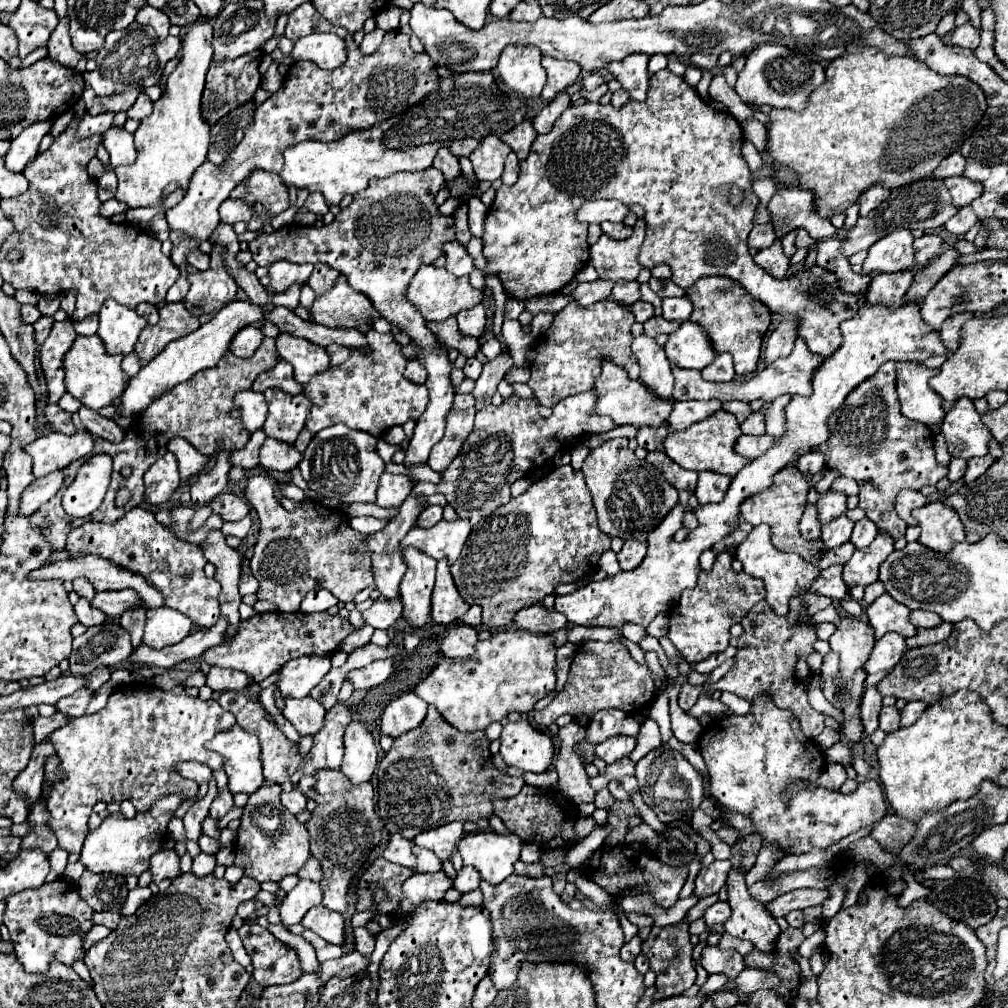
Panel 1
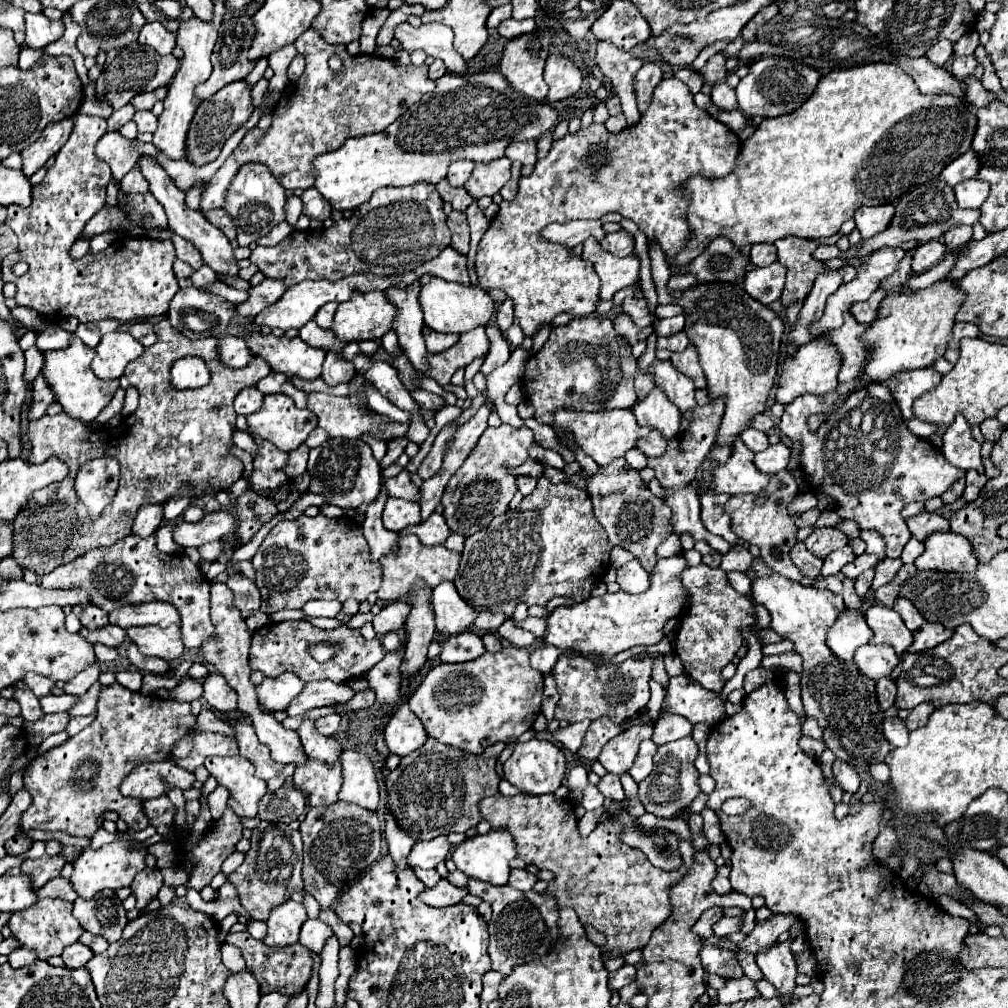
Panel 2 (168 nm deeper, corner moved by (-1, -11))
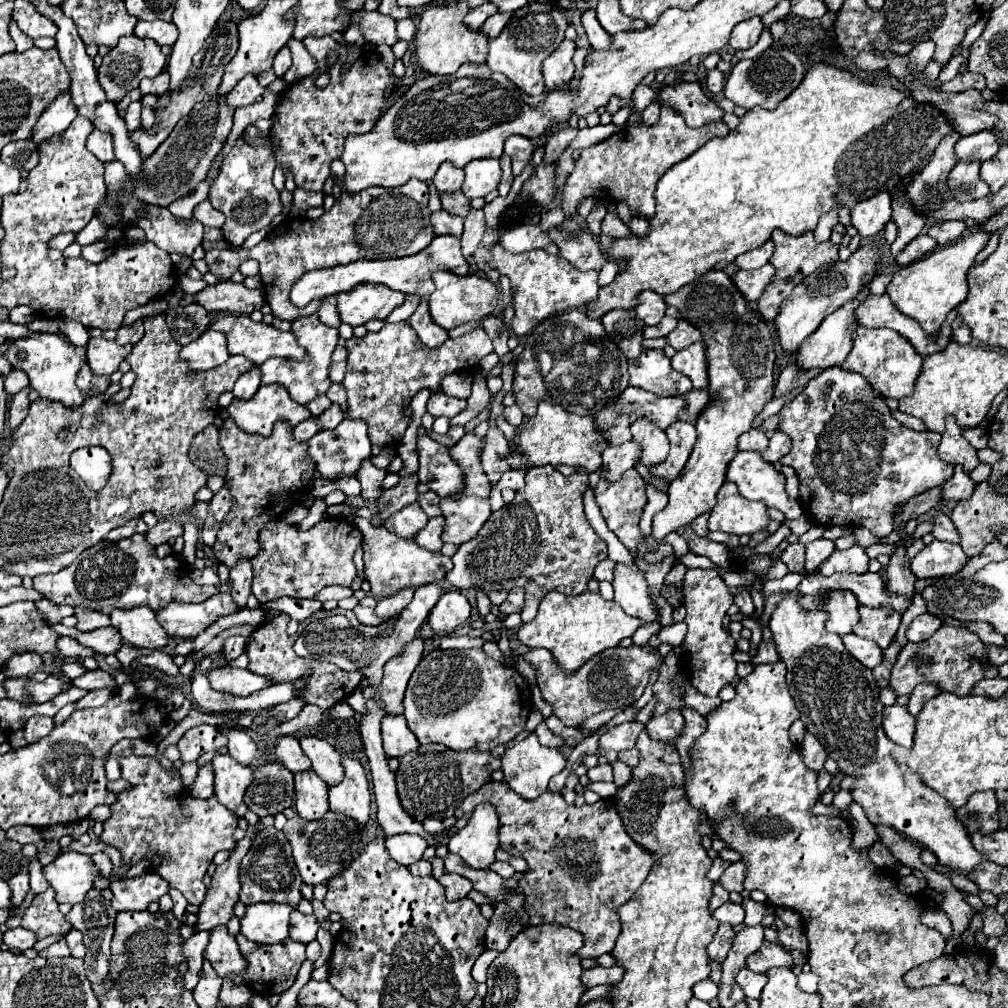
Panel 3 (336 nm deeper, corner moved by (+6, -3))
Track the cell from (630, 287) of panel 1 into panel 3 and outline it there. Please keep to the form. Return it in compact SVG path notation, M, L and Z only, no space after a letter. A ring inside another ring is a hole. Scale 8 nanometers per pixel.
M643 291L641 295L637 295L639 305L635 307L635 313L639 315L639 319L645 321L645 325L655 325L663 319L665 315L665 301L663 295L655 293L655 291Z

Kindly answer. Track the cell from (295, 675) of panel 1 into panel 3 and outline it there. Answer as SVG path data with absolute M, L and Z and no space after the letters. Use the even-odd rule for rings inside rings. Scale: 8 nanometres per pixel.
M229 665L211 669L209 681L211 681L213 689L227 691L227 693L241 695L241 697L247 697L247 695L251 695L255 691L261 691L261 689L275 683L271 677L251 673L249 669L233 669Z

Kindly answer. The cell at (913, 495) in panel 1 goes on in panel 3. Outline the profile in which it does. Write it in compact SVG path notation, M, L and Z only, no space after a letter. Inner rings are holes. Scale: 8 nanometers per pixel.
M947 515L931 517L931 523L933 523L933 531L931 531L931 535L933 535L935 539L939 539L939 541L953 541L953 543L959 541L957 529L955 529L953 521L951 521Z

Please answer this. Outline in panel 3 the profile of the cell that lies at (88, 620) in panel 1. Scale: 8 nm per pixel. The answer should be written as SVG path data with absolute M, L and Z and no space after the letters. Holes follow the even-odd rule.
M62 623L52 624L51 628L59 635L73 637L81 645L91 647L93 651L97 651L101 655L115 653L121 647L121 635L115 627L103 627L103 629L95 629L95 631L87 631L87 633L77 631L75 627L66 627Z

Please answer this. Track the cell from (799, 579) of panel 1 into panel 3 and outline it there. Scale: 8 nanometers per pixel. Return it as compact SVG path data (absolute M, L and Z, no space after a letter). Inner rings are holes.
M785 593L771 615L769 629L777 643L777 653L787 665L789 693L801 711L807 731L821 741L827 755L837 761L841 773L861 775L851 793L873 825L893 827L907 839L931 849L941 865L965 875L973 873L987 857L975 851L965 827L955 819L955 811L943 797L923 785L911 769L891 759L895 743L881 727L883 703L879 701L879 687L871 669L857 663L845 651L839 635L825 629L827 613L799 607L799 597L803 595Z

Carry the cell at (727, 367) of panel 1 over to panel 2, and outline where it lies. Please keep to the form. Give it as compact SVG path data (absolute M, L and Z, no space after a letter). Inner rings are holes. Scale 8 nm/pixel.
M698 389L696 399L698 399L698 405L694 409L682 413L680 431L674 437L674 441L670 441L670 447L666 447L666 453L662 457L647 458L648 467L656 471L656 479L660 481L660 485L664 489L682 489L682 487L690 485L696 477L698 467L702 465L708 451L716 443L716 431L720 425L718 421L722 419L722 413L724 413L724 401L722 399L710 399L706 389Z

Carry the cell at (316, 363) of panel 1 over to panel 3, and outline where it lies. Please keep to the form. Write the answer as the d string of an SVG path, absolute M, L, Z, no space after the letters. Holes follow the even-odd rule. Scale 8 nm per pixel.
M225 315L219 317L211 329L215 331L223 331L227 335L227 347L231 355L243 355L247 359L251 359L257 365L263 365L269 357L283 357L283 359L295 359L301 361L305 359L307 351L297 343L295 335L289 331L279 331L273 325L265 325L265 323L255 323L249 315Z

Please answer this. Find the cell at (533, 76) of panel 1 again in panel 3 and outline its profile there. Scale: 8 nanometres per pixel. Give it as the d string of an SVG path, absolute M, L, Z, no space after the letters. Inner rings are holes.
M531 3L531 5L515 11L511 21L501 31L501 35L495 39L489 39L489 53L487 53L489 69L507 75L523 93L539 95L541 91L545 91L541 63L565 39L567 25L569 23L567 23L565 15L551 5Z

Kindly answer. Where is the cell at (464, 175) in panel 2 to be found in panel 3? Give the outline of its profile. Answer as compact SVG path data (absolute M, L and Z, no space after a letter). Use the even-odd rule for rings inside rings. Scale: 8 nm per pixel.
M451 161L443 163L437 171L437 175L433 177L433 185L437 187L437 191L457 191L461 189L461 183L465 179L465 173L461 167L455 167Z

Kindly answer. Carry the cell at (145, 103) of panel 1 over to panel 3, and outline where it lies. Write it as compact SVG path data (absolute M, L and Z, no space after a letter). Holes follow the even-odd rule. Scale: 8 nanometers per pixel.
M133 101L133 103L127 107L125 123L127 123L127 129L129 129L129 131L135 131L135 129L141 127L141 103L139 103L139 101Z

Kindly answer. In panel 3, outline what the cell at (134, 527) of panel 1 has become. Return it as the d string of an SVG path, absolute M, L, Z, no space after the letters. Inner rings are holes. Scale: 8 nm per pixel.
M135 533L133 537L121 539L117 543L97 543L95 547L83 551L83 555L79 555L79 559L71 563L71 567L65 567L53 575L37 575L33 579L33 589L43 591L43 595L47 595L47 599L55 603L71 607L91 607L103 613L111 613L115 609L133 609L139 605L159 609L165 607L169 601L203 603L211 595L219 593L219 589L213 585L193 583L179 557L157 557L155 549L141 533Z

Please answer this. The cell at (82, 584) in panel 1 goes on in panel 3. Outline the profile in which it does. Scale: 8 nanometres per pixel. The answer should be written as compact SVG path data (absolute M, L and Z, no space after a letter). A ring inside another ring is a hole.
M77 609L75 611L77 617L77 629L79 631L93 631L99 627L107 627L111 625L109 615L101 613L101 611L89 611L89 609Z

